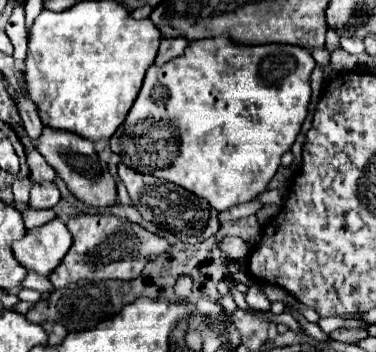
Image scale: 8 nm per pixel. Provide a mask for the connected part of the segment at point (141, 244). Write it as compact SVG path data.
M112 214L74 216L66 222L66 226L72 232L74 242L68 254L64 256L62 264L56 266L56 272L48 276L48 280L52 282L56 290L68 286L70 282L82 280L82 278L86 280L110 280L110 278L132 280L140 276L140 272L144 270L144 264L148 264L152 256L160 256L160 252L166 252L170 248L168 240L144 230L138 224L132 224Z

